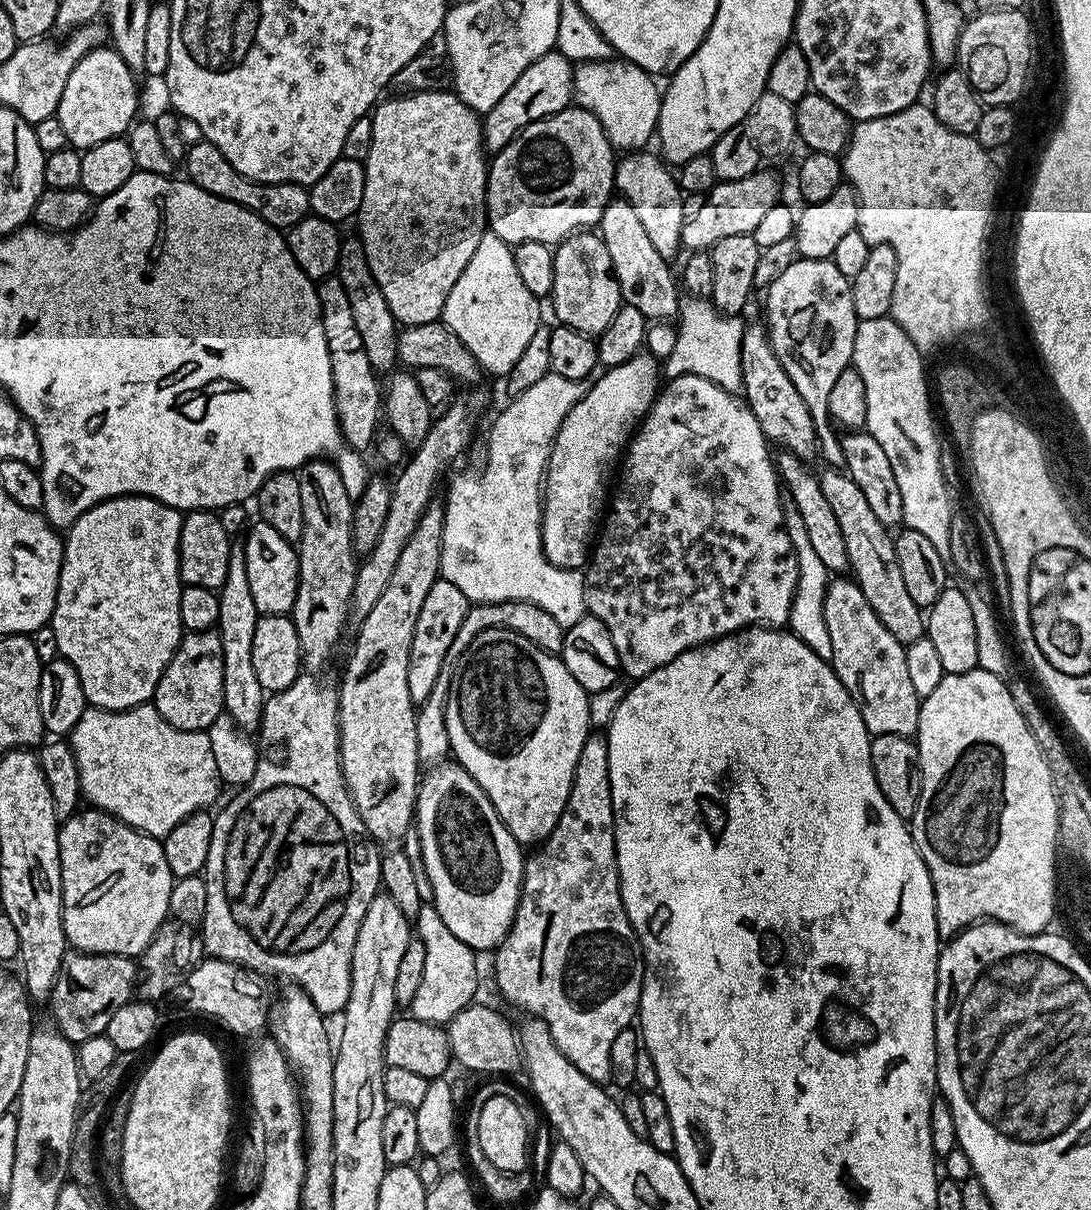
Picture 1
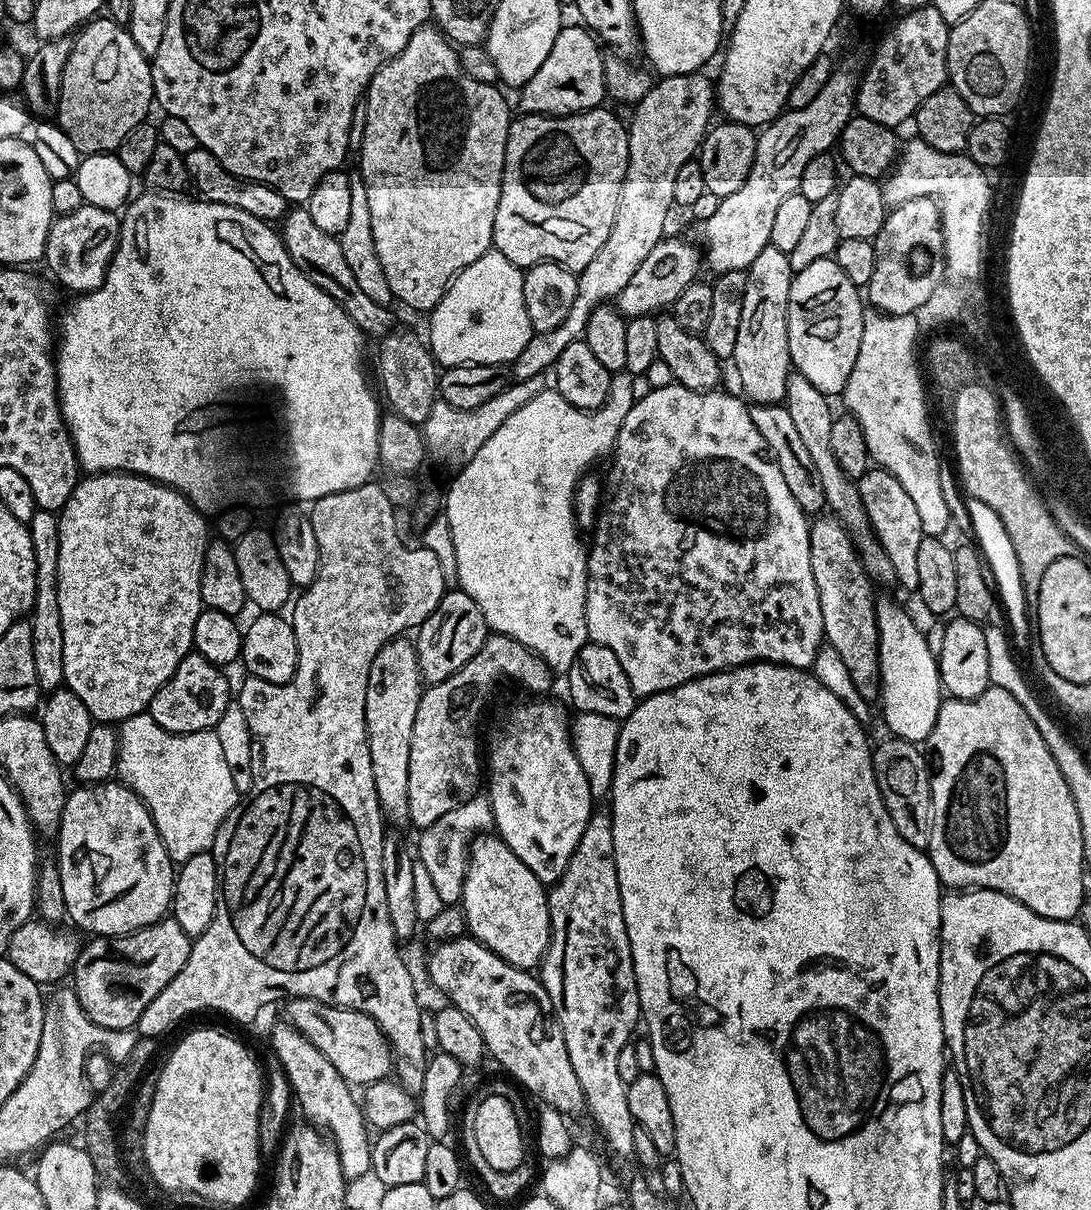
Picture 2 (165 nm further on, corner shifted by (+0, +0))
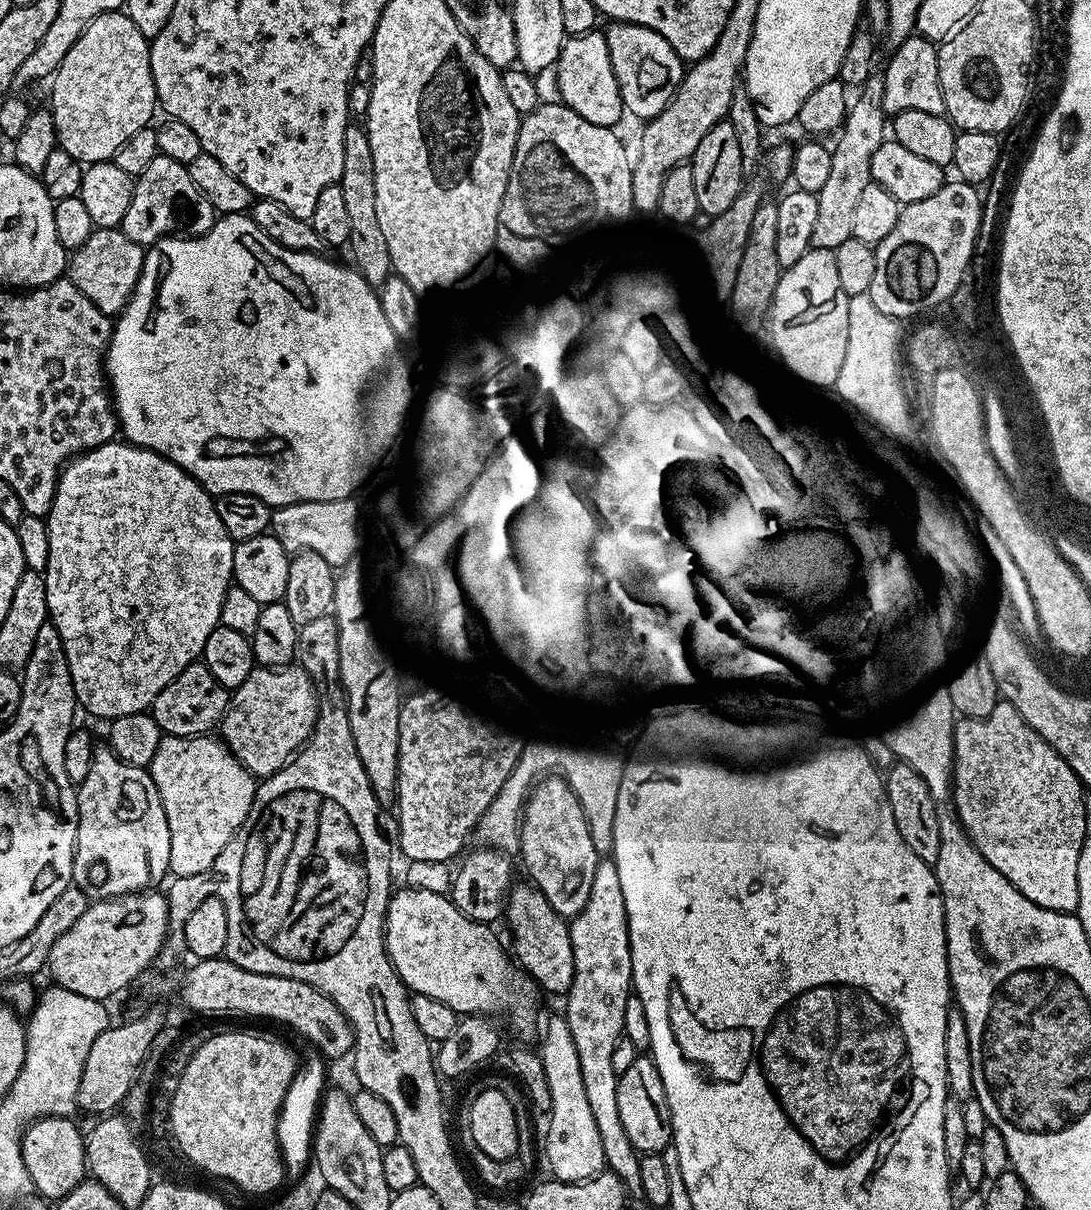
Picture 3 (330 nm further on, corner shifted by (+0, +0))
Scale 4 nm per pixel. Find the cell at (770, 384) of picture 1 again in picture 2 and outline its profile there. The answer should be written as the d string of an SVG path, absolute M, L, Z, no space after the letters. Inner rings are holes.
M769 246L746 269L741 322L730 364L740 375L739 391L752 404L781 403L786 394L788 373L793 371L788 341L788 299L794 273L788 257L789 253Z

